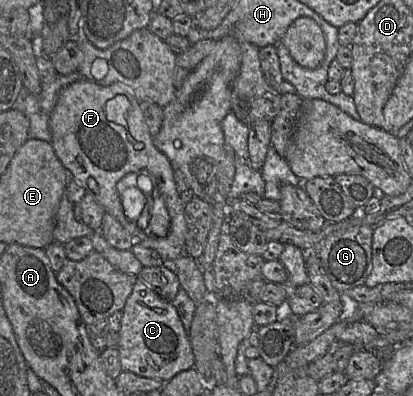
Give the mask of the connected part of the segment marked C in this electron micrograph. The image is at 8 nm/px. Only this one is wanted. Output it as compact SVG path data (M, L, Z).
M137 278L122 309L117 350L121 368L141 377L171 380L176 374L194 368L194 355L189 335L176 308Z

